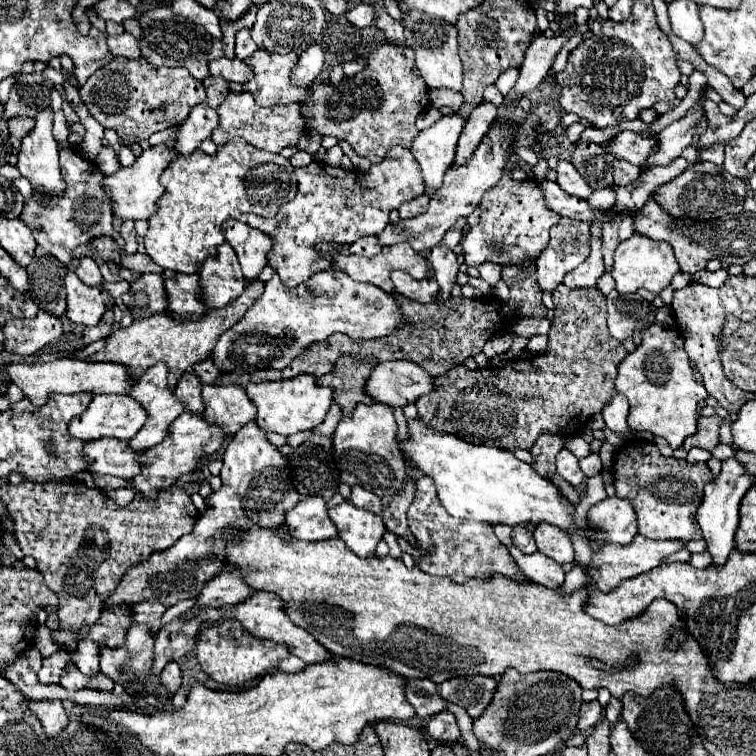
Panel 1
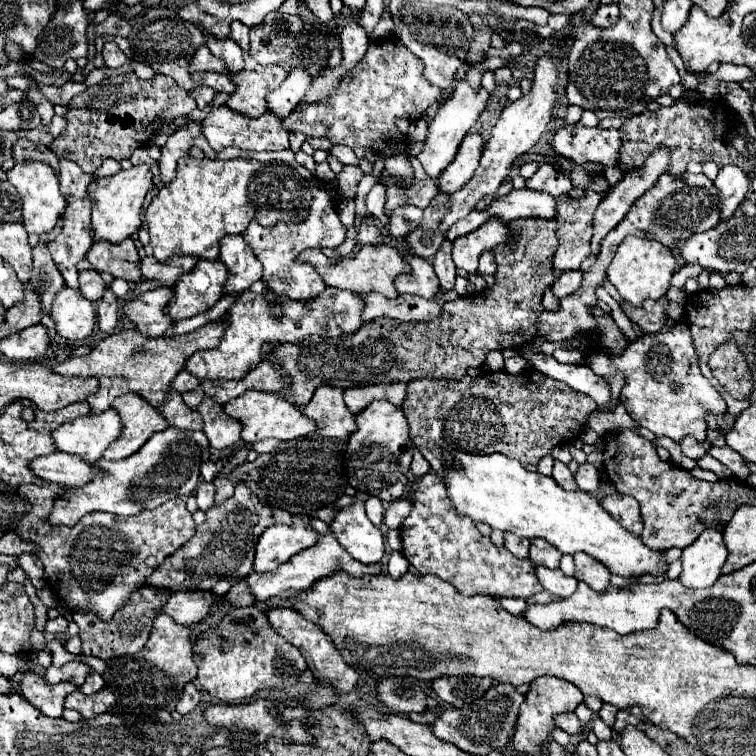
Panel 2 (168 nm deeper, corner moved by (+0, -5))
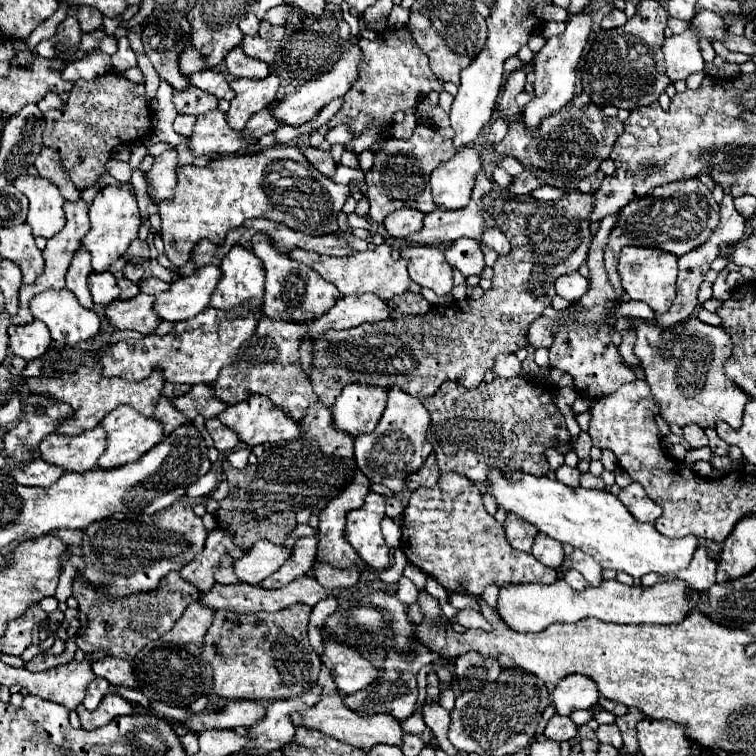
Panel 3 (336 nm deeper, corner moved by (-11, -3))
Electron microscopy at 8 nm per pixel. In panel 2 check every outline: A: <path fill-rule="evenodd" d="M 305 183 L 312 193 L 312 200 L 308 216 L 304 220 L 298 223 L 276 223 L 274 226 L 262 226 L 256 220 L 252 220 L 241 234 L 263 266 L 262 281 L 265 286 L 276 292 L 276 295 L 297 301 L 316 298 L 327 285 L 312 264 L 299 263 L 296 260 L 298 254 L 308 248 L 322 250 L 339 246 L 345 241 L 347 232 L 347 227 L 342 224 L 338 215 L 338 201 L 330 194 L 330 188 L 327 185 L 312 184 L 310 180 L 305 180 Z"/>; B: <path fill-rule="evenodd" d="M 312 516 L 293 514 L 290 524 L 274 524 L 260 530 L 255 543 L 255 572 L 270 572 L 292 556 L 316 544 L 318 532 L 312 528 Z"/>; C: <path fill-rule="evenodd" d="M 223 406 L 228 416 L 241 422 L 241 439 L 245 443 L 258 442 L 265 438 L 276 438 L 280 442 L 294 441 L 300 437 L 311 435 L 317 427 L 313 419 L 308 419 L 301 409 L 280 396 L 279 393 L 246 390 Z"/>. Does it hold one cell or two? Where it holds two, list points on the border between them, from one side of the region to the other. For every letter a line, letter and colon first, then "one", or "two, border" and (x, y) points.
A: one
B: one
C: one

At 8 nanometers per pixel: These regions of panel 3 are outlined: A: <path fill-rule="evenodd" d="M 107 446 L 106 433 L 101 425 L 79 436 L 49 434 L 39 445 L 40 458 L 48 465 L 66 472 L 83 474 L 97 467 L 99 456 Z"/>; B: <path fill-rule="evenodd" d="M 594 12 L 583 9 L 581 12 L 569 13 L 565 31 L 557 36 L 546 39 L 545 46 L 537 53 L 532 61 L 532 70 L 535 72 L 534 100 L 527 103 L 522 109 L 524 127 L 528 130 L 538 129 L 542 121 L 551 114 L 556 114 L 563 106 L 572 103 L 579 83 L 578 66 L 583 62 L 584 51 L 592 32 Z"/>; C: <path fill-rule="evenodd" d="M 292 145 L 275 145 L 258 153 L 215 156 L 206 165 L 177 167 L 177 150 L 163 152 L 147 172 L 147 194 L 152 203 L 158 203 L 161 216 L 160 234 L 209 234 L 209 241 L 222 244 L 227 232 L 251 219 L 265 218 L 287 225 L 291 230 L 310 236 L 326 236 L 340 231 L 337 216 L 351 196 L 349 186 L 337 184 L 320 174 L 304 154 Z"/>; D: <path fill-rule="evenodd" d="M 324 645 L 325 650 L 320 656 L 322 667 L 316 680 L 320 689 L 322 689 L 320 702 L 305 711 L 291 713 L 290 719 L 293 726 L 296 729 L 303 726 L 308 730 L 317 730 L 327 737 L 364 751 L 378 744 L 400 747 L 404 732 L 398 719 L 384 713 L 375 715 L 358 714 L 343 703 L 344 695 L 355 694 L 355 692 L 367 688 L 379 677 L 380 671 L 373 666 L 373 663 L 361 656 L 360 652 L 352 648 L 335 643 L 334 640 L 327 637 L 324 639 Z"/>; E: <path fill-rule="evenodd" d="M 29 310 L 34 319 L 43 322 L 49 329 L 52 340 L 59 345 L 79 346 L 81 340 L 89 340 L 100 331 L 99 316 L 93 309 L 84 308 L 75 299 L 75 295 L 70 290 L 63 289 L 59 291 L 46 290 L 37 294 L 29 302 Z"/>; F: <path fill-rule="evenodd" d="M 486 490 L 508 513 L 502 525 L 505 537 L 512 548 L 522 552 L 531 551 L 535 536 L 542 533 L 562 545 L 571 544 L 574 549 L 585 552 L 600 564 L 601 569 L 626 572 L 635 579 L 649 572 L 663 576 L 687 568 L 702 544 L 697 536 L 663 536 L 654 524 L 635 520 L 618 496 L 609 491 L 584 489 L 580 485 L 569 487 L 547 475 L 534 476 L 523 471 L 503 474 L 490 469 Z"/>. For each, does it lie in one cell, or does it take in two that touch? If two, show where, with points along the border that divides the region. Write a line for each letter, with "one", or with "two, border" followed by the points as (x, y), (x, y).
A: one
B: one
C: two, border (178, 168), (176, 170), (176, 184), (172, 195), (158, 203)
D: two, border (322, 665), (330, 671), (336, 688), (343, 695)
E: one
F: two, border (508, 513), (514, 513), (531, 524), (538, 532)

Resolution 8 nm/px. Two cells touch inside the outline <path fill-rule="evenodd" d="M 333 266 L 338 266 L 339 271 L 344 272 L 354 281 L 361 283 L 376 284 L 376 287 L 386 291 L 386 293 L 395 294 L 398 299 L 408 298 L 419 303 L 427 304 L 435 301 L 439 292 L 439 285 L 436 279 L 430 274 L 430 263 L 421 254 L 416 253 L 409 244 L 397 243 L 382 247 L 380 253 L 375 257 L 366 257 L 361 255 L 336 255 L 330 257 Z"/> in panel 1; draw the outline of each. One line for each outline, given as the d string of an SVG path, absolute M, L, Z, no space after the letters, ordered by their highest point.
M397 243L382 247L375 257L361 255L336 255L330 257L333 266L338 266L354 281L376 284L376 287L394 292L394 283L391 281L392 271L400 270L411 275L412 278L425 279L430 274L430 263L421 254L416 253L409 244Z
M392 271L391 281L394 283L395 296L398 299L408 298L419 303L427 304L435 301L439 292L439 285L432 274L425 279L414 279L404 271Z

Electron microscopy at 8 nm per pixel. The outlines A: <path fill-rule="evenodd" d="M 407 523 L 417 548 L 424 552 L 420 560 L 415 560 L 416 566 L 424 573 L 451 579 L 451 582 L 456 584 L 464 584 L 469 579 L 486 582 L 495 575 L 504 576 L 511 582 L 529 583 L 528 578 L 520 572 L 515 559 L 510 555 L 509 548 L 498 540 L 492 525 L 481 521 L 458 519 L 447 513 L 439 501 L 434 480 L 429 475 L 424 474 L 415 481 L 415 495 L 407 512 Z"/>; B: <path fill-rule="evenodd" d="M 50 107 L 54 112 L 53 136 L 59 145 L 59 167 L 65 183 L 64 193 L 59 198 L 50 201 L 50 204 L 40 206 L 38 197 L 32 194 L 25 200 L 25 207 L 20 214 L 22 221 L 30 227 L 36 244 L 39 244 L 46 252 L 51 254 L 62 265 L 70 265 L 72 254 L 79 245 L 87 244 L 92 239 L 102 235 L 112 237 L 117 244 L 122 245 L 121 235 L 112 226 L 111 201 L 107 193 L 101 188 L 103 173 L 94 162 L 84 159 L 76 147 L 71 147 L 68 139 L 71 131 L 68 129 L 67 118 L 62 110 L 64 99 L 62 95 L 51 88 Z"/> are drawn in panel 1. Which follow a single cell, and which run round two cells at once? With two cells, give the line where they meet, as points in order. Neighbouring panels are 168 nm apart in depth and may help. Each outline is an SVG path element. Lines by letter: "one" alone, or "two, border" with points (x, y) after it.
A: one
B: one

